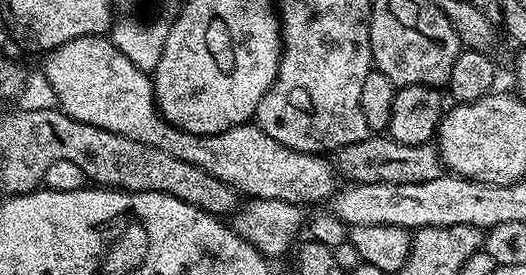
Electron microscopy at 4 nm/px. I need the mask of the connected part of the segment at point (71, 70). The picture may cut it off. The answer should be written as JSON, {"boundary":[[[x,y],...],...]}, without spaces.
{"boundary":[[[111,38],[75,39],[47,52],[44,76],[54,89],[59,110],[74,121],[97,126],[133,141],[162,149],[187,164],[210,173],[249,200],[269,199],[297,205],[320,203],[338,191],[338,172],[323,154],[291,151],[270,137],[255,122],[240,123],[217,135],[191,135],[169,127],[156,106],[156,93],[149,72],[138,69],[113,45]]]}

